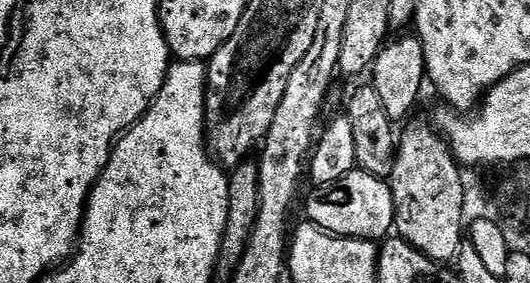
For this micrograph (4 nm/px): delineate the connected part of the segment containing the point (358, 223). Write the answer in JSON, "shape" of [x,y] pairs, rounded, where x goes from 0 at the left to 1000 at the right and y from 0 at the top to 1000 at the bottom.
{"shape":[[[668,597],[615,661],[598,661],[575,717],[581,784],[621,830],[643,830],[651,845],[702,845],[719,852],[743,813],[745,724],[742,686],[728,636],[700,611]]]}

